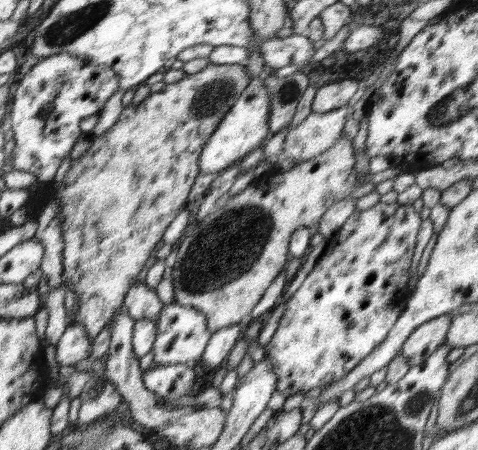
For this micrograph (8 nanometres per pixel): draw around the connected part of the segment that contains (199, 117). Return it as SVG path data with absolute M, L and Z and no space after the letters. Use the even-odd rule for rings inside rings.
M209 63L202 71L186 74L182 80L150 93L140 104L125 106L112 129L92 137L92 146L82 158L72 162L61 186L54 187L50 183L44 188L45 183L42 183L43 189L38 195L30 196L27 200L33 202L32 221L38 220L46 202L53 198L61 200L59 223L66 242L62 252L61 288L73 290L78 298L79 307L74 322L86 329L90 342L107 326L115 310L123 307L125 296L139 272L153 260L156 249L162 244L164 231L185 208L190 188L199 175L200 153L214 129L254 77L247 74L244 63Z

